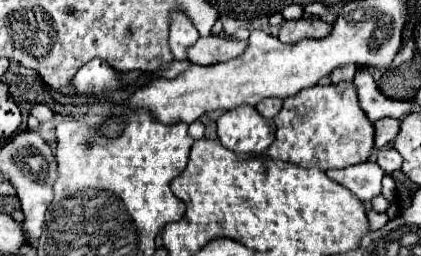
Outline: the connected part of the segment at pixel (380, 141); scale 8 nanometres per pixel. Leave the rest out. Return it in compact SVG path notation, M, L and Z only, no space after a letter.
M382 118L382 120L374 122L374 128L376 128L376 148L384 148L398 136L400 120L396 120L396 118Z

